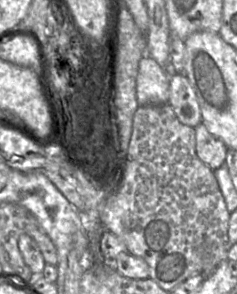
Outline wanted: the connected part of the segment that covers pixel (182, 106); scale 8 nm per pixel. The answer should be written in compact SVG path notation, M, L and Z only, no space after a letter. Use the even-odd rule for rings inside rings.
M185 74L170 76L168 103L181 123L195 128L202 122L197 95Z

